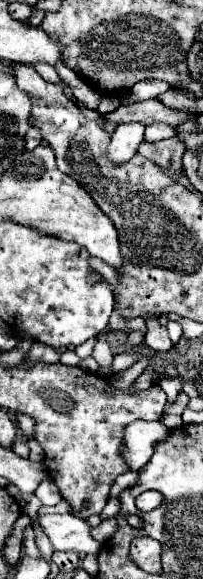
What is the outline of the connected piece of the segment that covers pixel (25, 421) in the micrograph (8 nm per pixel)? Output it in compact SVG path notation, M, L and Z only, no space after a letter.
M18 413L18 415L16 415L16 421L18 421L20 431L22 431L22 433L24 433L28 439L34 439L34 437L36 437L36 431L34 431L36 421L34 421L32 417Z

